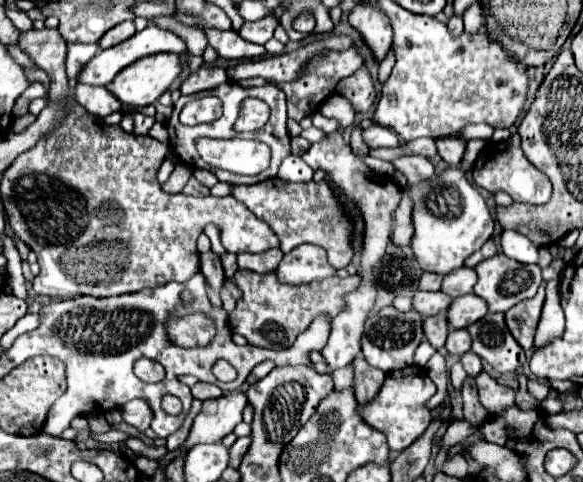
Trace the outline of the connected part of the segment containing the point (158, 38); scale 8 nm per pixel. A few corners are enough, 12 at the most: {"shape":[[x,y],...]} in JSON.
{"shape":[[148,25],[96,53],[78,73],[108,85],[126,65],[154,53],[188,51],[176,33]]}

